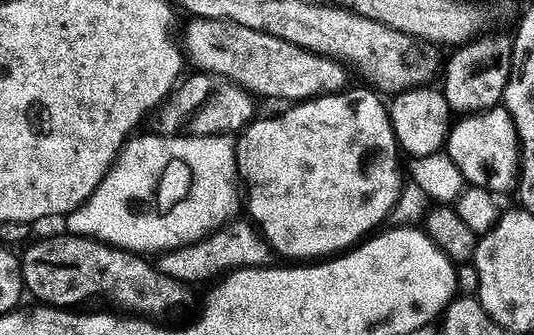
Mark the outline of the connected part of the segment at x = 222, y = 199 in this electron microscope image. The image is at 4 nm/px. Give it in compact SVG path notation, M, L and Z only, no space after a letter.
M153 134L154 136L138 136L126 141L122 146L121 152L118 153L110 169L106 172L106 177L98 183L94 193L87 198L86 201L75 208L73 212L65 217L66 230L71 236L93 236L95 240L103 240L106 244L111 244L114 248L123 248L129 252L139 254L148 254L146 252L154 252L153 254L161 254L170 248L179 248L184 244L191 244L206 233L213 232L215 228L226 223L235 215L234 212L240 208L240 190L234 186L236 184L236 165L234 162L234 145L235 141L229 135L224 136L203 136L195 134L195 136L182 136L183 134Z

